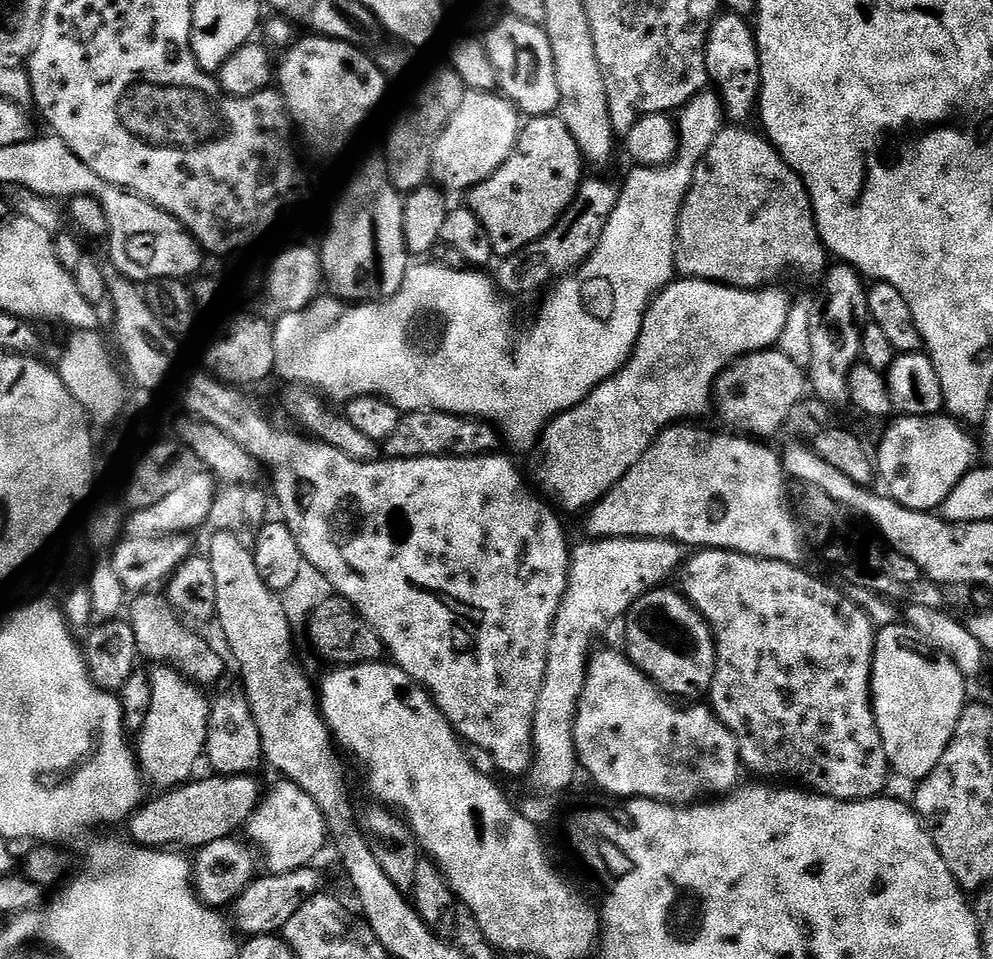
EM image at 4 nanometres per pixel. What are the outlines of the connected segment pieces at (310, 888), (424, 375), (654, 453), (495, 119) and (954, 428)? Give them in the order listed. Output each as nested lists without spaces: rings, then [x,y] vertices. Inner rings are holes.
[[[309,866],[299,868],[298,870],[290,870],[289,872],[257,875],[256,879],[252,881],[252,884],[231,904],[231,927],[235,929],[237,933],[240,931],[242,934],[241,937],[244,938],[271,936],[279,933],[286,926],[286,922],[290,922],[290,918],[294,918],[294,914],[298,911],[298,906],[302,906],[302,902],[306,902],[311,896],[321,895],[320,876],[314,869],[315,867]]]
[[[712,90],[701,92],[682,109],[679,116],[678,135],[681,149],[678,158],[662,168],[633,167],[634,170],[629,174],[628,181],[622,184],[620,205],[606,226],[604,236],[596,248],[596,253],[589,258],[588,263],[582,265],[578,270],[579,275],[584,275],[584,277],[581,280],[566,278],[555,285],[547,293],[547,296],[549,295],[548,301],[541,306],[540,313],[537,314],[536,321],[532,324],[532,329],[517,344],[516,324],[512,321],[512,308],[507,304],[509,301],[502,295],[501,289],[493,281],[492,285],[484,277],[484,274],[476,270],[456,272],[454,269],[445,268],[439,262],[433,262],[433,264],[426,265],[425,268],[418,269],[417,272],[416,269],[409,271],[400,293],[387,302],[353,304],[335,298],[327,298],[328,300],[320,298],[309,308],[283,313],[279,317],[281,320],[275,321],[274,324],[274,362],[278,376],[281,376],[284,382],[306,384],[309,388],[315,388],[317,392],[333,401],[336,399],[347,402],[359,396],[381,396],[382,399],[390,401],[395,408],[400,409],[401,413],[404,414],[409,412],[449,412],[455,416],[470,416],[478,420],[486,420],[495,424],[500,429],[503,439],[507,443],[509,440],[514,447],[532,448],[535,444],[537,447],[538,441],[544,435],[544,429],[555,416],[559,416],[562,412],[569,412],[575,404],[581,404],[598,385],[609,380],[615,372],[620,371],[627,364],[628,357],[631,356],[637,342],[640,341],[640,331],[644,326],[644,316],[648,312],[649,304],[674,279],[674,273],[678,268],[678,233],[680,231],[680,212],[684,209],[684,199],[688,197],[688,192],[692,188],[692,178],[696,165],[707,157],[709,150],[712,149],[712,143],[716,141],[716,137],[726,127],[726,113],[723,103],[719,95]]]
[[[681,422],[665,428],[657,436],[644,457],[599,503],[592,505],[587,513],[589,537],[601,540],[673,540],[675,544],[692,547],[692,550],[721,548],[723,552],[737,552],[759,560],[803,565],[802,524],[794,511],[793,501],[792,504],[788,501],[790,480],[784,475],[781,453],[744,434],[719,436],[716,432],[696,427],[700,426]]]
[[[465,91],[462,106],[454,110],[436,137],[432,180],[449,193],[467,193],[468,189],[489,180],[517,151],[521,131],[522,116],[511,100],[496,92]]]
[[[946,414],[900,416],[896,419],[887,425],[889,428],[876,453],[879,477],[883,478],[887,493],[900,505],[918,509],[919,512],[935,511],[968,471],[973,469],[976,446],[966,432],[968,430]]]

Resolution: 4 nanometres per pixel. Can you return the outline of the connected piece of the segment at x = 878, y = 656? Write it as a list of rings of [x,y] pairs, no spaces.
[[[897,622],[879,629],[876,633],[876,649],[872,655],[872,708],[876,711],[876,725],[880,731],[882,738],[882,746],[884,753],[888,759],[891,771],[896,772],[900,776],[905,776],[911,782],[919,782],[927,778],[932,773],[932,765],[934,763],[934,752],[932,756],[932,712],[948,712],[956,704],[956,688],[960,688],[966,684],[966,677],[958,670],[958,666],[954,666],[951,656],[947,656],[944,652],[939,652],[930,641],[922,638],[922,634],[918,634],[918,630],[914,630],[907,622]]]

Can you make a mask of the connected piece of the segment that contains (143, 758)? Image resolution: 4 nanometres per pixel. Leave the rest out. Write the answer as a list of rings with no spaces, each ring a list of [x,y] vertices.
[[[171,666],[153,667],[150,679],[150,710],[146,714],[146,722],[138,730],[140,742],[135,743],[134,751],[141,773],[151,783],[153,780],[154,783],[161,784],[161,789],[171,790],[193,779],[192,771],[205,755],[213,701],[200,693],[203,692],[201,685]]]

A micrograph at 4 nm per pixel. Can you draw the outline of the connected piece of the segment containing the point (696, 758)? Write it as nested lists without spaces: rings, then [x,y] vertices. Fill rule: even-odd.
[[[593,651],[574,726],[579,767],[583,771],[585,768],[589,778],[602,791],[609,792],[612,798],[657,800],[663,804],[691,806],[705,798],[727,796],[741,783],[738,742],[711,707],[696,707],[700,706],[677,706],[673,703],[645,672],[634,667],[623,651]]]

